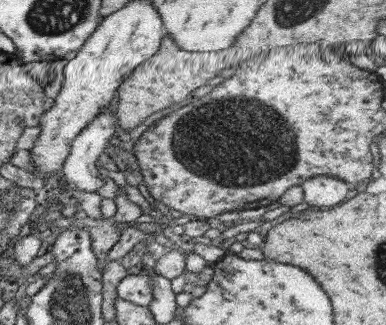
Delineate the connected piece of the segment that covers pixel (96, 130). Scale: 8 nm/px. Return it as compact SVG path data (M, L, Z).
M105 106L81 132L77 132L77 136L71 140L69 144L69 154L65 156L63 161L62 172L63 180L65 180L65 192L71 197L73 192L97 192L103 186L102 175L97 171L95 160L99 158L99 154L108 146L109 138L115 131L117 118L115 114L109 111Z

